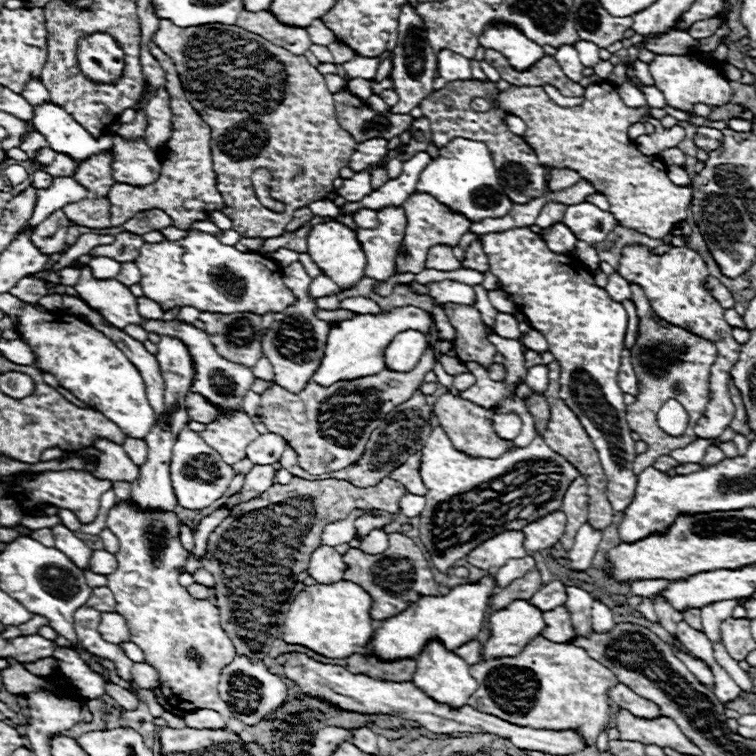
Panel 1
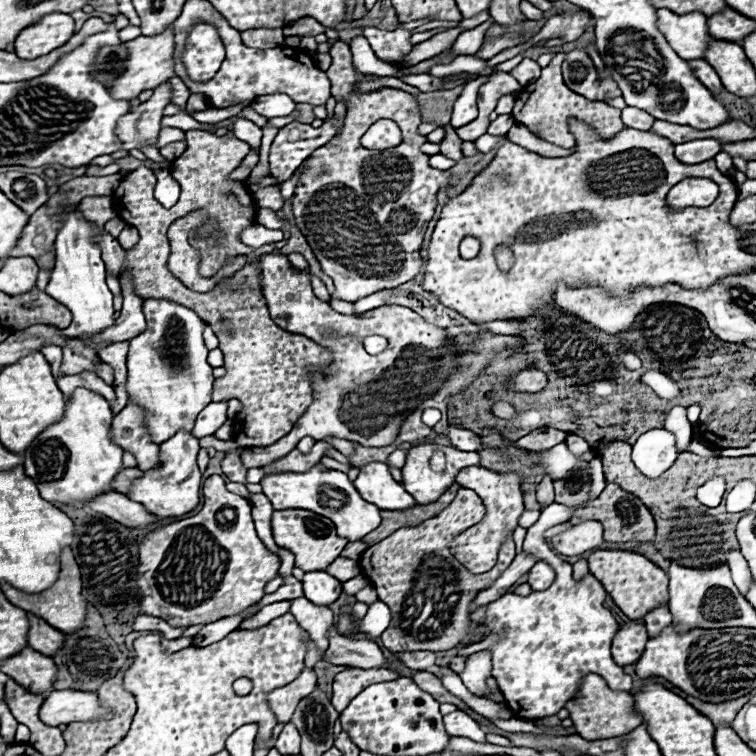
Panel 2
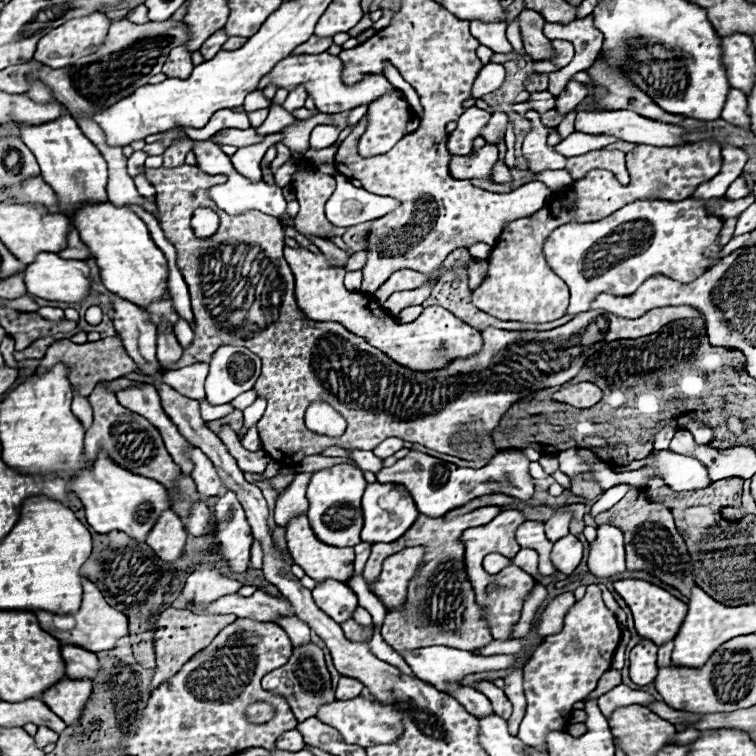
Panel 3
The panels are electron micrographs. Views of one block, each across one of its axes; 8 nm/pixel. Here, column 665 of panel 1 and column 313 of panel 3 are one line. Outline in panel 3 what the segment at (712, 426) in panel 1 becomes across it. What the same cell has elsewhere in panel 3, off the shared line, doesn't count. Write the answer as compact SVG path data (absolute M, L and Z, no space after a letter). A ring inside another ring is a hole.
M284 248L284 256L296 278L296 300L300 310L316 322L340 322L352 334L362 336L374 348L380 348L394 362L412 370L434 370L460 356L472 356L482 348L482 336L460 318L452 316L441 306L424 308L414 322L398 322L384 308L370 302L372 294L350 292L344 288L344 268L328 266L322 254L312 254L306 248Z

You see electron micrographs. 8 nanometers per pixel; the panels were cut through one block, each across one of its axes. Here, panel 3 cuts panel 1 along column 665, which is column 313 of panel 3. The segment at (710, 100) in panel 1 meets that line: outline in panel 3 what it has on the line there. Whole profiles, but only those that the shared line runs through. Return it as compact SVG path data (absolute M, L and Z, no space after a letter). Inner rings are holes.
M328 52L324 54L302 54L302 56L288 56L282 62L278 62L278 66L274 66L274 70L270 74L266 74L266 78L262 78L262 82L258 84L258 88L266 88L270 82L278 84L278 88L286 88L286 90L294 90L296 86L304 84L308 94L314 98L316 108L324 114L338 114L344 110L352 110L356 106L362 104L370 104L374 102L378 96L386 94L388 90L394 90L394 86L384 78L384 76L364 76L362 80L358 80L356 84L348 86L342 82L342 60L338 56L332 56Z

